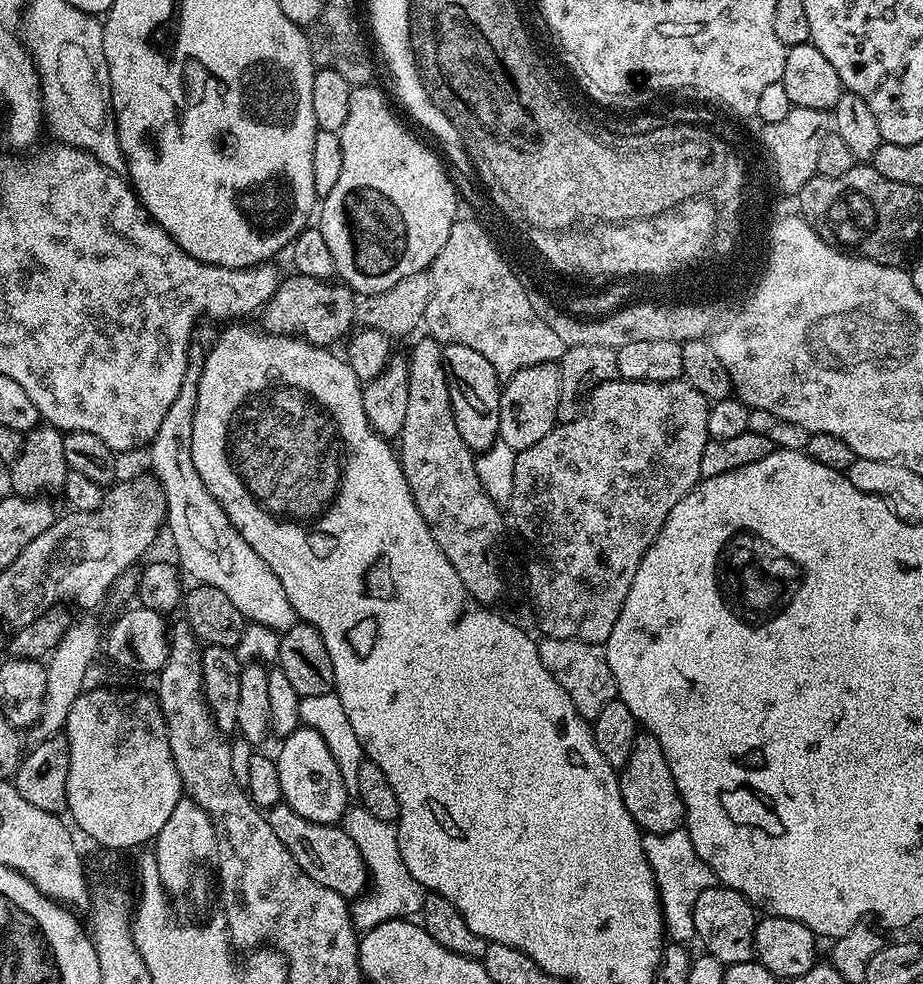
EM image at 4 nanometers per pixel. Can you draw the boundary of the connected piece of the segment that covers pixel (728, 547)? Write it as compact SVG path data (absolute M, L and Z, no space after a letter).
M744 524L724 536L724 544L716 548L716 560L712 560L712 588L716 588L716 596L720 596L720 604L724 604L724 612L736 616L736 620L740 620L744 628L752 628L752 632L776 624L776 620L792 608L792 600L800 596L804 580L808 580L808 568L804 568L796 556L788 556L788 552L776 548L768 536L760 536L760 532L744 528Z

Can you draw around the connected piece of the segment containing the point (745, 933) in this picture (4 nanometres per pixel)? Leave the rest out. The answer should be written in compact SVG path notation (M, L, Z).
M713 886L702 890L698 894L698 902L694 902L694 930L696 931L696 940L701 944L703 951L709 956L718 958L725 966L746 962L753 959L756 955L754 946L754 934L756 933L756 921L758 919L757 909L738 890L725 888L723 886Z

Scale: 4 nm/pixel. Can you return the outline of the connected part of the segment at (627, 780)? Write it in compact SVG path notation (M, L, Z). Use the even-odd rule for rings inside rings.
M641 731L636 737L630 758L619 769L622 802L626 810L630 810L630 818L645 833L670 834L674 830L684 828L684 803L678 794L678 786L674 782L674 774L670 774L670 762L666 762L666 754L662 746L658 746L658 738Z

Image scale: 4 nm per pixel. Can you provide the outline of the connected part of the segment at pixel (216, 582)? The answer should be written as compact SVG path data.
M208 320L197 321L191 332L187 372L182 378L182 390L178 390L178 398L174 398L170 410L166 410L166 418L162 418L162 426L158 426L158 434L150 445L151 471L164 491L167 508L166 532L172 535L172 544L176 547L175 559L179 567L187 575L189 572L196 584L222 590L222 594L226 594L226 598L230 598L230 602L238 606L245 621L260 623L282 634L298 622L294 606L290 606L290 598L286 598L286 590L282 590L282 582L278 582L274 570L270 570L270 566L266 566L266 562L262 562L262 558L254 554L250 542L242 538L242 534L230 522L220 503L212 497L210 490L206 490L202 478L198 478L198 470L192 457L192 419L198 398L196 387L201 380L202 370L205 369L206 358L219 333L219 329Z

